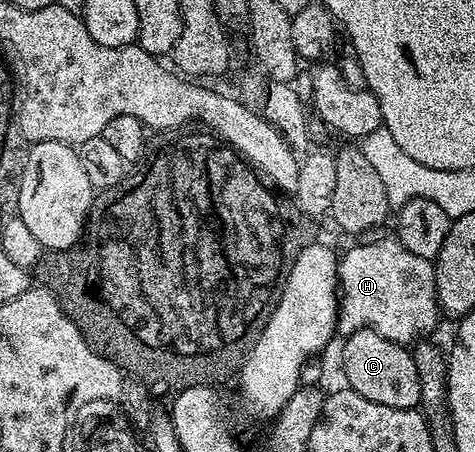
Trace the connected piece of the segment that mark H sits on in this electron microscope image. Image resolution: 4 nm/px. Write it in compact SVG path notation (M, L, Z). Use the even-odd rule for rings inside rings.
M395 237L380 238L377 242L364 242L361 246L352 246L338 262L338 330L341 335L347 336L359 330L373 330L378 336L386 336L386 340L394 340L400 346L411 347L417 340L423 339L436 326L436 321L442 318L442 311L436 298L436 267L431 261L422 256L414 256Z

